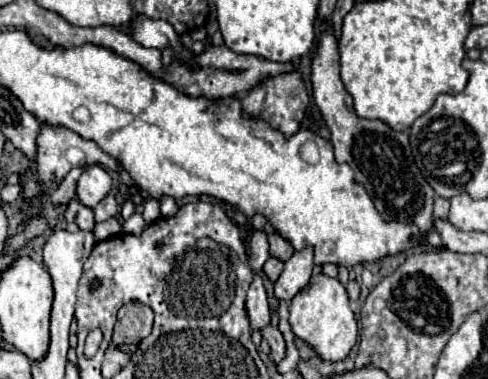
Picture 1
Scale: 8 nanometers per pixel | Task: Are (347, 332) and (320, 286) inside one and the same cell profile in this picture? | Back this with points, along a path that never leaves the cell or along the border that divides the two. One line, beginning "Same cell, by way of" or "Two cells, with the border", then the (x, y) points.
Same cell, by way of (336, 329)

